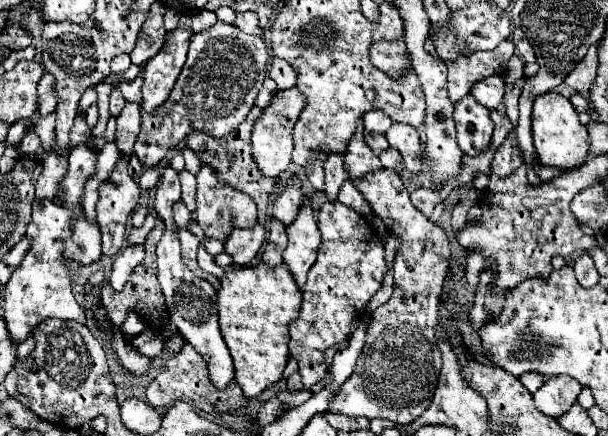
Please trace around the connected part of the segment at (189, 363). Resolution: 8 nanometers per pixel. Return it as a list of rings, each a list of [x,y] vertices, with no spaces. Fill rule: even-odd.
[[[188,342],[184,344],[182,352],[178,356],[170,358],[166,362],[166,366],[160,370],[160,374],[150,382],[150,386],[146,388],[146,400],[154,408],[158,408],[158,406],[168,408],[176,400],[186,400],[186,402],[192,402],[198,410],[202,410],[206,414],[232,412],[236,408],[242,408],[248,402],[248,398],[244,398],[244,394],[236,382],[232,382],[226,390],[216,390],[208,378],[208,366],[204,362],[204,358]]]

